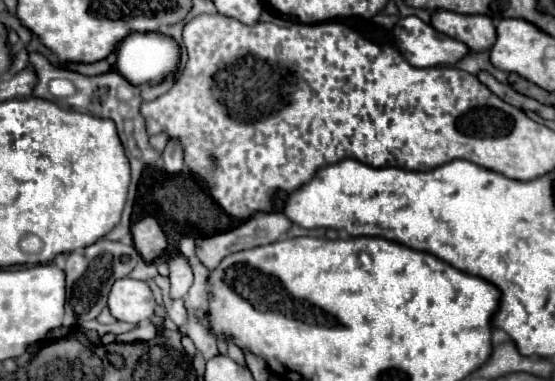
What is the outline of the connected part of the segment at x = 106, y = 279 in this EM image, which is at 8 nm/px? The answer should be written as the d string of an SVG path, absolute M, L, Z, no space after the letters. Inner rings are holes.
M108 238L98 240L96 244L82 248L82 250L74 250L68 260L66 260L66 290L68 290L68 298L66 298L66 320L78 324L80 320L94 320L108 304L108 294L110 294L110 286L118 280L128 276L136 264L140 262L140 254L134 246L122 244L122 242L112 242Z

